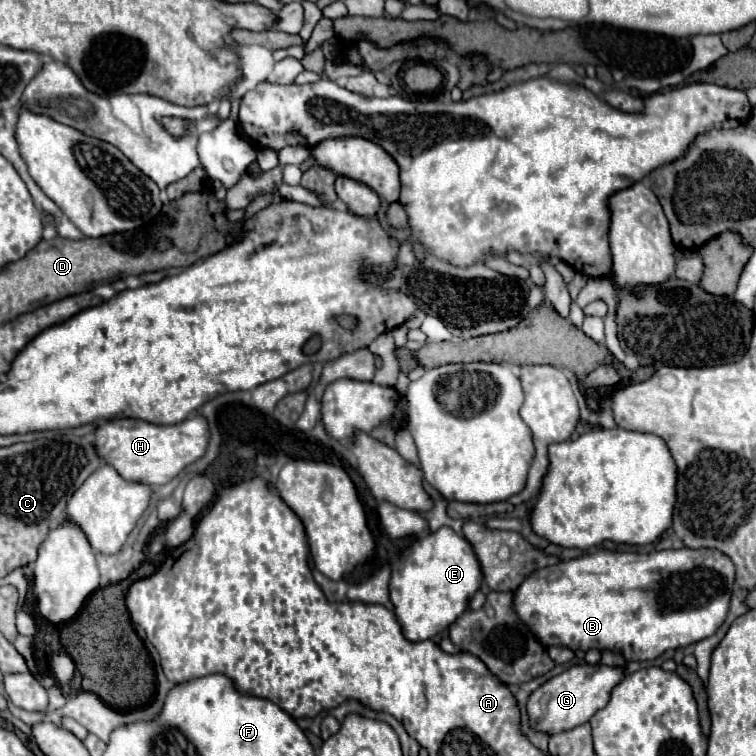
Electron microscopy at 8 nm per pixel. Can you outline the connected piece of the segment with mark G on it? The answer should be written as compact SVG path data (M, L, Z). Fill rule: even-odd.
M581 664L565 670L563 674L547 680L541 688L531 692L527 700L529 726L537 732L545 732L551 736L551 732L565 732L567 728L589 722L589 718L609 702L611 690L615 684L621 682L621 678L623 668L611 668L603 664Z

